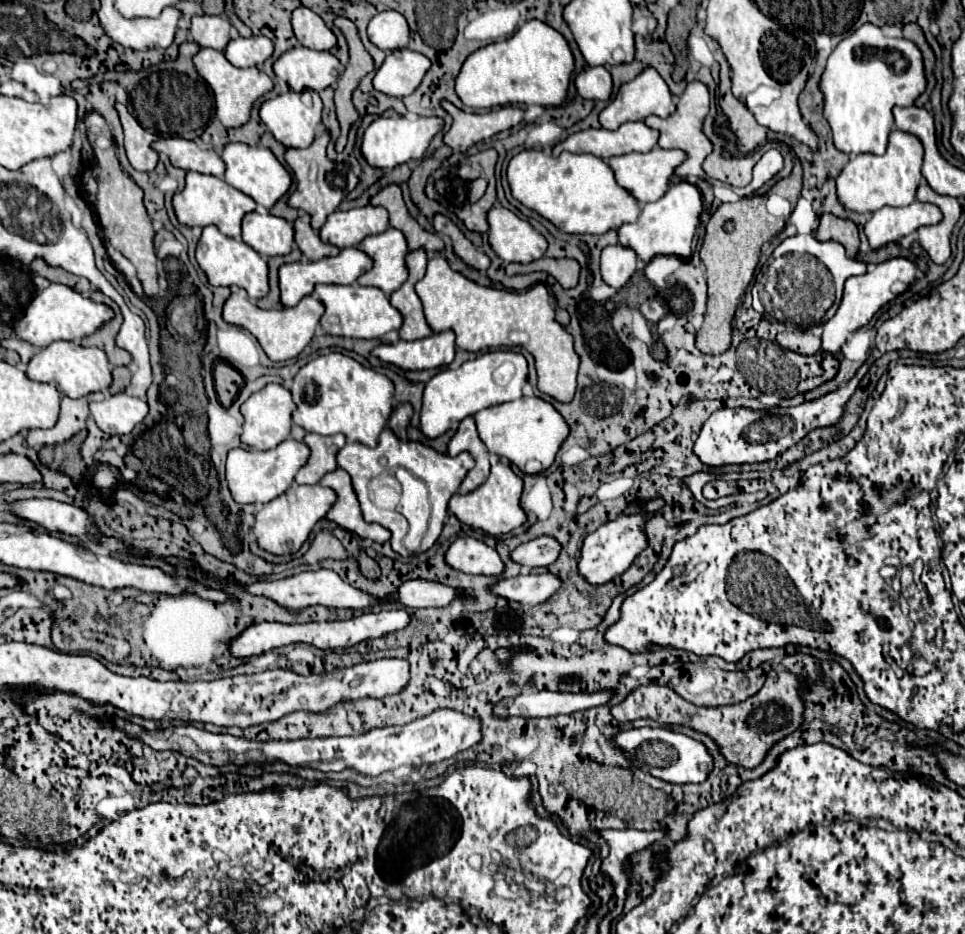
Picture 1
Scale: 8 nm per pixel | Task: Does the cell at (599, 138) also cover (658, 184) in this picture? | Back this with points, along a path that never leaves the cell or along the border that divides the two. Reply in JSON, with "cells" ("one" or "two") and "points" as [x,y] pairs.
{"cells":"two","points":[[607,162],[612,157],[627,155],[628,153],[647,153],[658,144]]}

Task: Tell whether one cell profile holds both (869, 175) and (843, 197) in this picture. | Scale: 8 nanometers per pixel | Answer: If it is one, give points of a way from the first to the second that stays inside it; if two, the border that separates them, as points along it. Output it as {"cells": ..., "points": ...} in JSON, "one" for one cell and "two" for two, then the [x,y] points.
{"cells":"one","points":[[857,189]]}

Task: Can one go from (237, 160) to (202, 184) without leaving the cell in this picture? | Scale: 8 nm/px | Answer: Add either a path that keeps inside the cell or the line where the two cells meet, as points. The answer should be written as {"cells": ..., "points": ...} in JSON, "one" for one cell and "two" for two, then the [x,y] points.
{"cells":"two","points":[[223,178],[228,185],[232,185],[232,187],[242,191],[248,197],[252,197],[257,203],[258,209]]}

